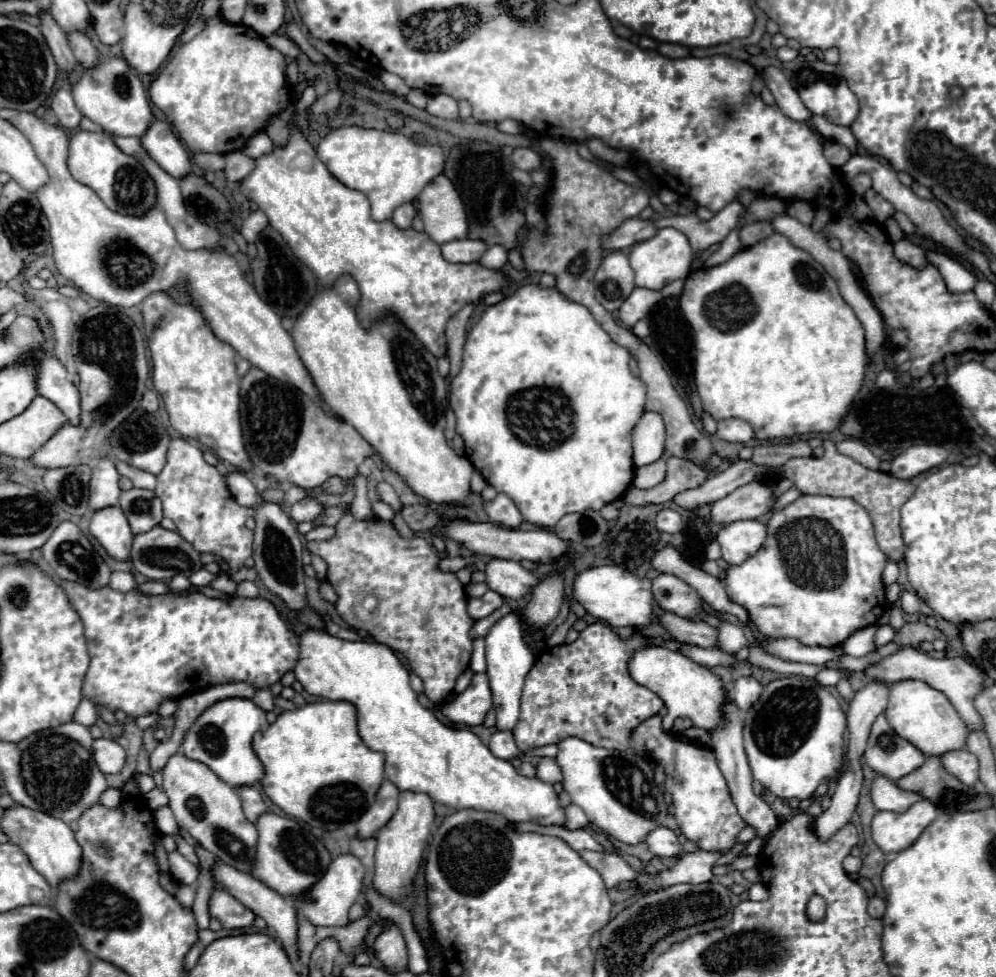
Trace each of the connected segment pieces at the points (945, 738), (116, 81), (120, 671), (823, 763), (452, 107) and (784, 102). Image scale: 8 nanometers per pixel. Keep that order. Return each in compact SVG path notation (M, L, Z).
M909 679L909 681L891 683L885 717L889 725L895 729L895 733L899 733L899 737L913 743L925 755L941 757L947 751L965 747L965 737L967 737L965 721L959 717L959 713L949 703L949 699L941 691L929 687L925 681Z
M107 57L95 67L83 69L79 81L71 87L71 93L77 109L115 137L141 137L153 119L139 75L123 57Z
M61 581L63 589L67 591L73 607L77 609L83 625L85 625L85 637L87 637L87 643L89 647L93 649L95 647L95 653L91 657L91 665L89 665L89 671L85 675L85 683L83 683L83 695L87 699L91 699L93 703L103 703L105 707L109 709L123 709L127 715L131 717L139 717L139 715L147 715L151 711L155 711L159 707L159 703L167 697L171 699L177 699L177 697L183 697L183 695L189 695L193 691L199 691L199 689L205 689L209 685L219 685L219 683L229 683L229 681L249 681L253 683L257 689L263 689L263 687L269 687L273 685L275 681L279 681L283 677L285 671L293 669L295 667L295 661L299 659L299 643L297 643L297 635L293 631L287 629L287 625L283 623L283 619L279 617L277 609L273 607L271 601L265 601L265 599L241 599L241 597L233 597L231 603L225 603L221 599L211 599L211 597L205 597L203 593L191 593L187 597L173 597L173 595L145 595L141 591L129 591L129 593L119 593L119 591L113 591L111 587L105 587L105 589L87 589L85 585L79 585L79 583L71 583L71 581Z
M787 677L771 681L757 703L745 713L745 751L753 771L753 779L781 799L807 799L827 777L833 777L843 767L843 731L845 713L839 707L837 697L815 679Z
M433 95L425 107L431 115L441 119L459 119L459 105L449 95Z
M767 67L765 69L765 85L771 89L779 109L783 109L783 113L787 113L787 117L795 119L795 121L811 121L811 111L803 105L801 97L797 95L797 91L791 87L789 79L777 69L777 67Z

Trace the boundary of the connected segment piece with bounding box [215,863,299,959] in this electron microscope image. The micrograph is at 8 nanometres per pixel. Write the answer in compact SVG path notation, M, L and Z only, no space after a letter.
M219 863L215 867L215 879L217 883L229 891L235 899L239 899L245 907L249 907L257 917L265 919L265 923L275 931L277 941L281 943L281 947L287 951L287 955L291 959L299 957L299 949L297 949L297 931L299 931L299 923L297 923L297 911L293 909L293 905L281 897L279 893L275 893L273 889L269 889L267 885L263 885L259 879L251 877L249 873L239 873L237 869L231 869L231 865L223 865Z

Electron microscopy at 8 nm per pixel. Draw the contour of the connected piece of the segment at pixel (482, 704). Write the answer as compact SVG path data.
M475 673L471 685L455 697L451 705L443 705L441 711L453 723L463 725L481 725L487 709L491 707L491 685L485 673Z

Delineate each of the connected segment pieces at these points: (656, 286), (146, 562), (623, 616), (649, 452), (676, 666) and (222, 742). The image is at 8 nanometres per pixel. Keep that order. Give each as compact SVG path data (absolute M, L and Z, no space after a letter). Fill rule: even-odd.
M665 227L657 231L655 237L637 243L629 253L629 263L631 263L631 269L635 271L635 285L653 289L653 291L661 291L665 285L677 279L685 279L691 271L691 261L693 261L693 253L687 237L681 231L671 227Z
M155 527L147 533L135 535L133 547L131 547L131 561L141 575L145 575L153 581L161 581L161 579L169 581L177 573L191 577L195 571L199 571L203 567L203 563L199 561L199 553L193 549L193 545L189 541L183 541L183 537L179 537L179 533L167 531L163 527Z
M603 565L591 567L577 573L573 581L573 599L579 601L585 611L597 619L605 619L613 627L639 627L649 625L653 615L653 595L651 595L651 581L641 579L619 565Z
M643 413L631 431L633 437L633 463L635 467L649 465L663 455L665 429L659 413Z
M643 647L637 649L629 663L629 675L635 683L651 689L655 695L659 695L667 707L667 715L663 717L663 727L669 731L673 727L673 721L677 717L689 717L693 721L695 727L701 727L705 731L711 731L719 725L721 721L721 707L723 701L727 697L727 687L725 683L713 675L711 669L697 665L695 661L691 661L689 657L665 649L665 647Z
M229 697L207 707L187 729L183 739L183 755L205 763L219 779L227 781L231 787L255 785L263 777L263 765L251 749L251 739L257 731L269 727L265 711L245 697Z

